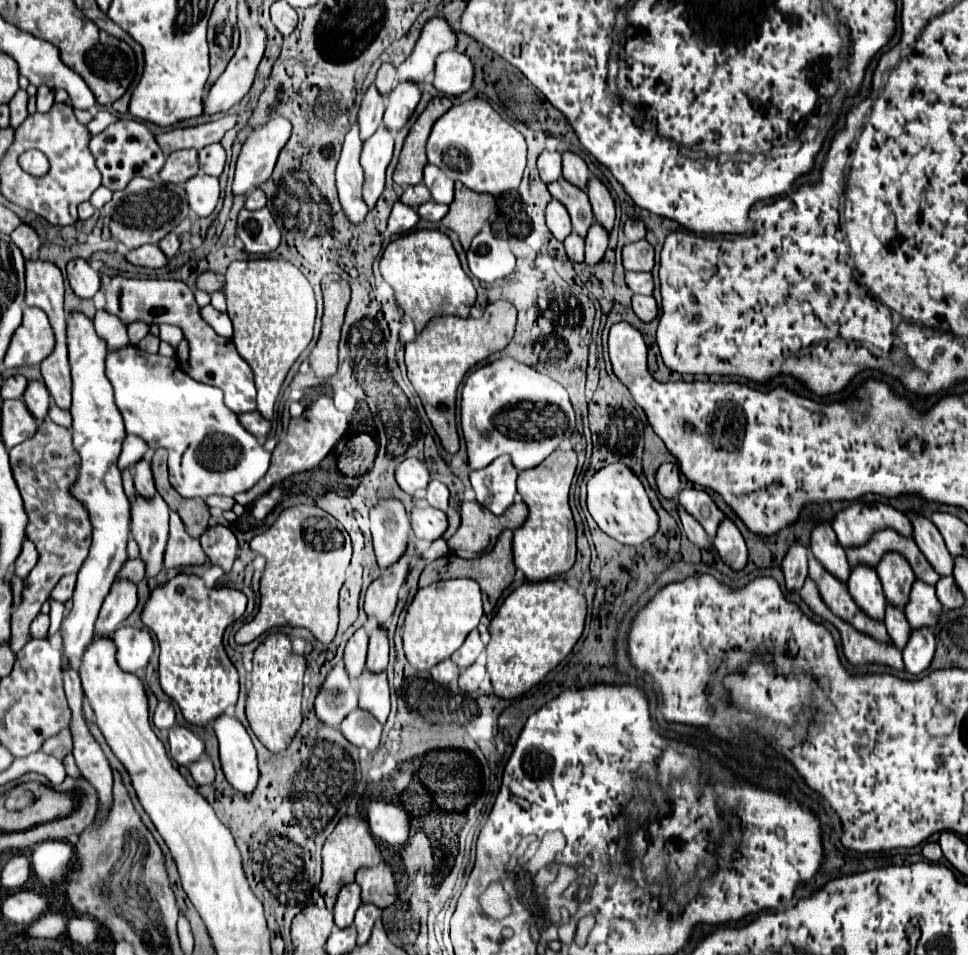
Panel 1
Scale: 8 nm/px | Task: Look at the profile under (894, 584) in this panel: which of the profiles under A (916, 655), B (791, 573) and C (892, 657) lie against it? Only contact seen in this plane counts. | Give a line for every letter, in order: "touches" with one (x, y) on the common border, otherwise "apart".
A: apart
B: apart
C: apart

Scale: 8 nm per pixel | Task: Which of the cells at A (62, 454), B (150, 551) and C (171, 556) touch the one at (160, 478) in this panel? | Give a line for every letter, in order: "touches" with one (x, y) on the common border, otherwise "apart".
A: apart
B: touches (164, 500)
C: touches (184, 524)

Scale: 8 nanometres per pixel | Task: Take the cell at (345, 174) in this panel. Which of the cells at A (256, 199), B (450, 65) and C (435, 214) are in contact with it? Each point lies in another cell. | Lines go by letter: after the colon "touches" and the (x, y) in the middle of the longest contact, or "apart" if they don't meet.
A: apart
B: apart
C: apart

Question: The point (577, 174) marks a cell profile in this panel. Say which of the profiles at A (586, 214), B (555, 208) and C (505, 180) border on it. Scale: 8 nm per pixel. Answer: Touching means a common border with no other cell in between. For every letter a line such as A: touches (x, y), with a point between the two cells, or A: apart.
A: touches (572, 183)
B: apart
C: apart

